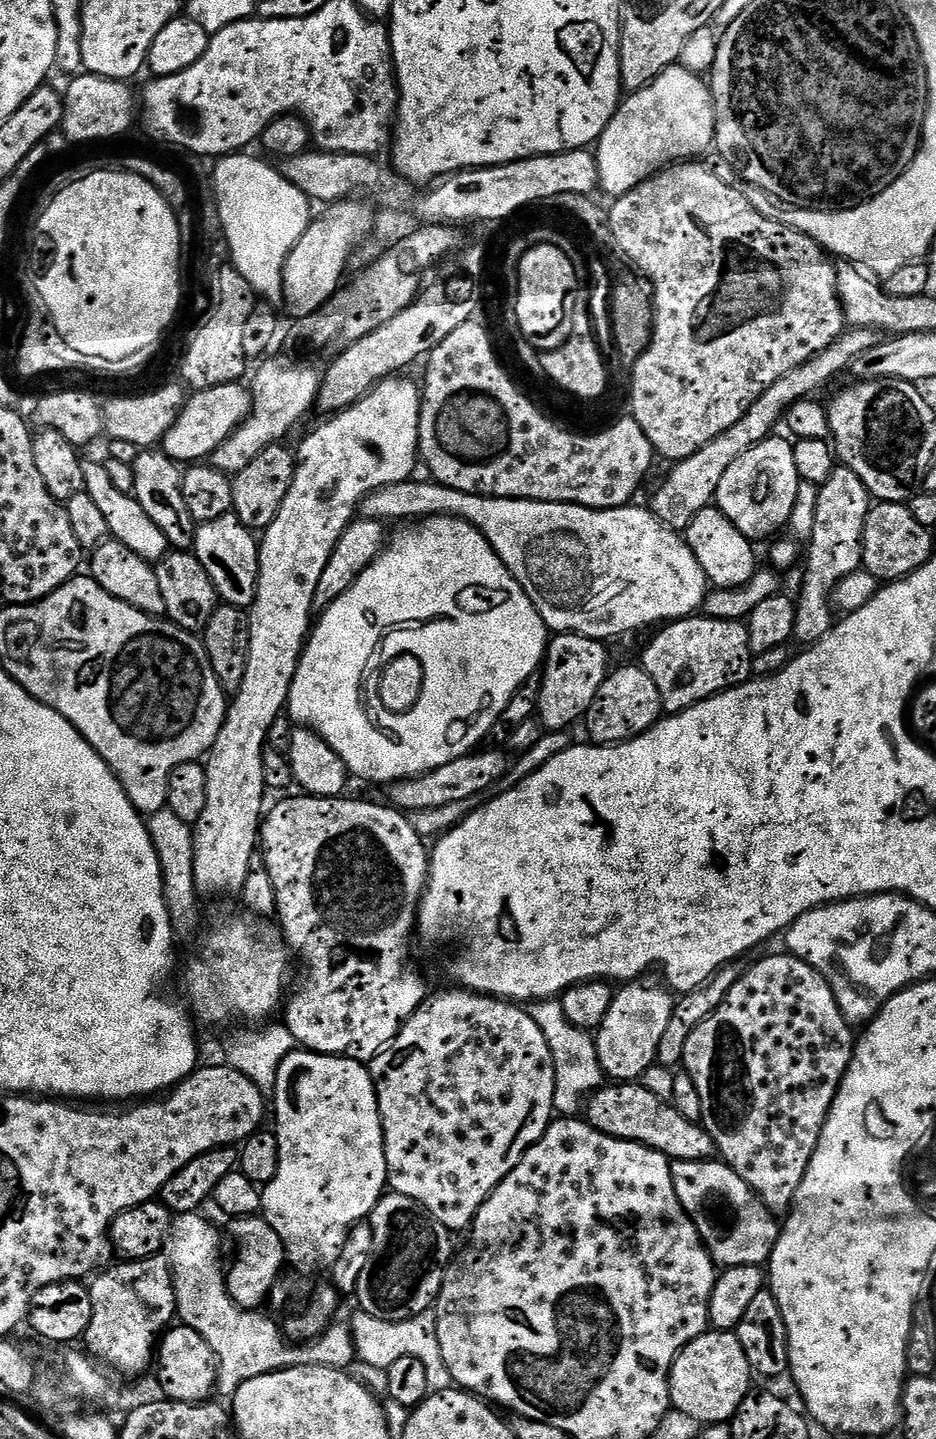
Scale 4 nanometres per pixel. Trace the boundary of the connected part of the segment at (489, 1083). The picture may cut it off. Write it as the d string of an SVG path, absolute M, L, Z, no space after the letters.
M452 990L456 992L440 992L437 996L429 995L421 1004L420 1008L410 1017L410 1019L400 1027L400 1033L389 1042L388 1046L381 1050L372 1061L370 1061L370 1071L372 1074L372 1083L376 1086L376 1097L378 1098L378 1106L380 1107L380 1121L382 1122L382 1130L384 1131L384 1149L386 1150L386 1170L388 1171L388 1188L391 1191L402 1194L406 1198L414 1198L414 1202L418 1202L427 1212L438 1221L442 1228L448 1229L449 1233L463 1233L465 1230L471 1229L472 1220L478 1214L478 1210L482 1206L482 1202L486 1202L486 1198L504 1179L506 1174L510 1174L510 1170L514 1170L514 1166L518 1166L518 1162L522 1162L522 1158L526 1154L526 1150L530 1146L534 1146L534 1142L538 1142L538 1138L542 1138L542 1134L552 1123L554 1119L554 1060L551 1058L550 1048L547 1045L546 1037L539 1029L537 1022L531 1018L531 1015L519 1003L509 1002L499 999L495 996L481 996L478 992L470 992L467 990Z

